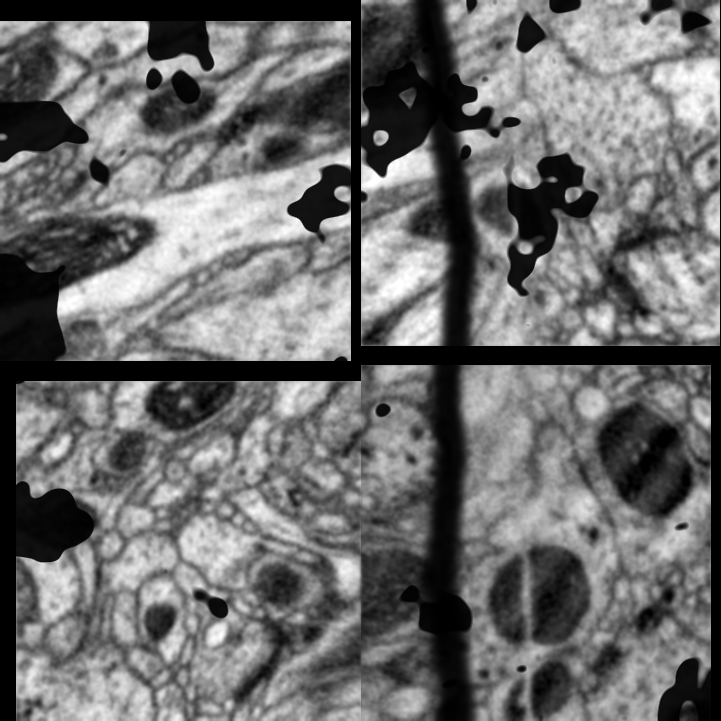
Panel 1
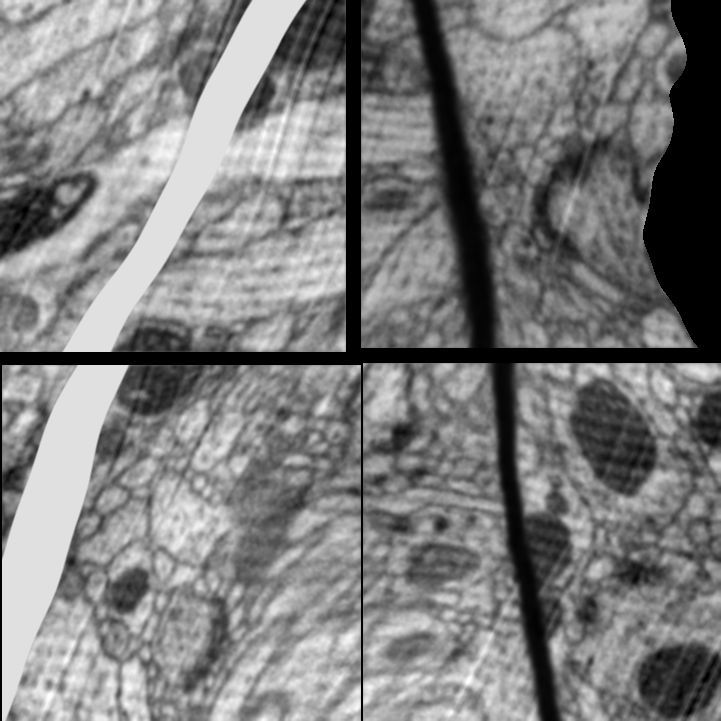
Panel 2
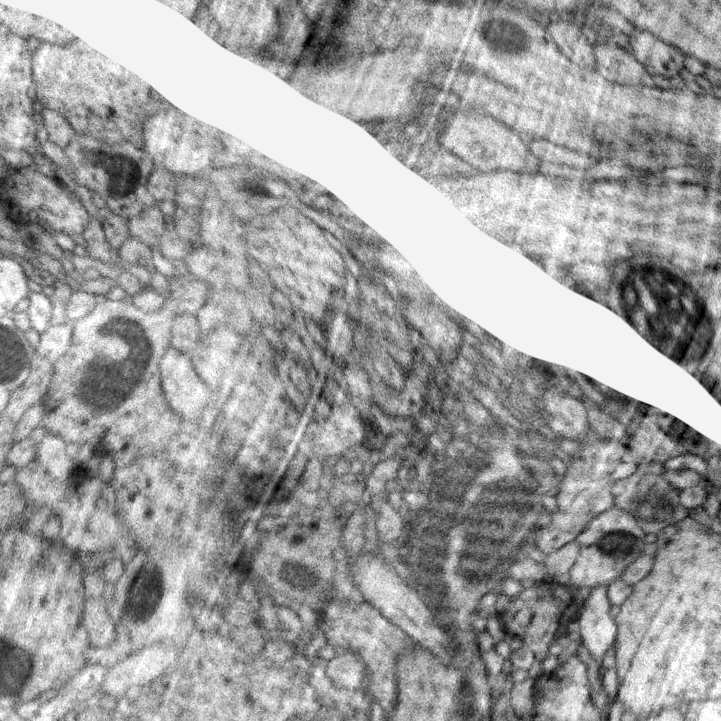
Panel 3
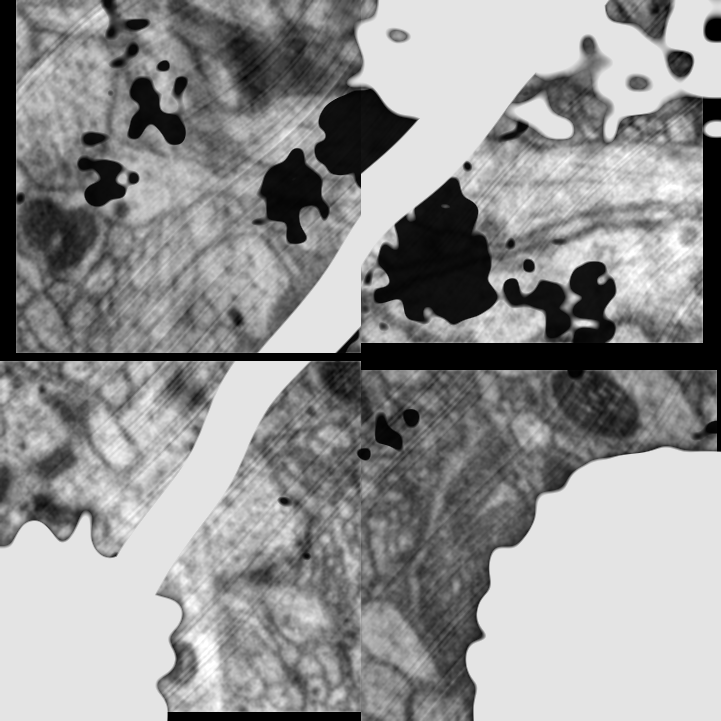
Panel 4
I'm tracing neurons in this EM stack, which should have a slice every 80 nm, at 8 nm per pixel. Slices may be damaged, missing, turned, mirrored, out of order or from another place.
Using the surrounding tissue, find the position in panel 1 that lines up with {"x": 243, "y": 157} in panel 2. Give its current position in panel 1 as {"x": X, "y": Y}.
{"x": 274, "y": 205}

